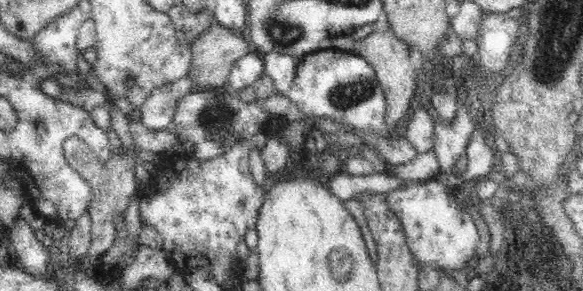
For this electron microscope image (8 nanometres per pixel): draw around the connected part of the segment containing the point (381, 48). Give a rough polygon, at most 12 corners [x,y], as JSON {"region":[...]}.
{"region":[[388,28],[354,42],[352,53],[375,69],[386,123],[408,113],[419,69]]}

